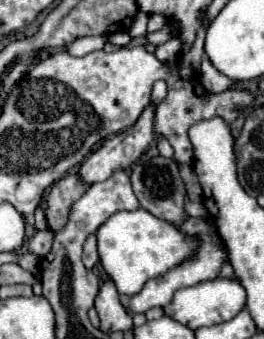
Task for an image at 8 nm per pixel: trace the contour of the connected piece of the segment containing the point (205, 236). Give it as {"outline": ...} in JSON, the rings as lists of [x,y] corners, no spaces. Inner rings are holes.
{"outline":[[[190,217],[188,223],[184,223],[184,227],[180,227],[180,231],[182,231],[186,237],[196,237],[196,239],[200,239],[198,249],[194,251],[194,255],[192,255],[190,259],[186,259],[186,261],[182,261],[180,265],[172,267],[172,269],[166,271],[164,275],[158,275],[158,277],[150,279],[150,281],[142,287],[140,293],[132,295],[132,297],[126,301],[128,311],[132,311],[132,313],[146,313],[146,309],[152,309],[152,307],[166,307],[166,305],[172,301],[172,297],[174,297],[174,293],[176,293],[178,289],[190,287],[190,285],[196,285],[196,283],[202,283],[202,281],[208,281],[208,279],[216,279],[216,277],[218,277],[218,271],[220,271],[222,263],[228,261],[228,253],[226,253],[226,249],[222,249],[222,243],[212,235],[210,225],[208,225],[206,221],[202,221],[202,219]]]}

